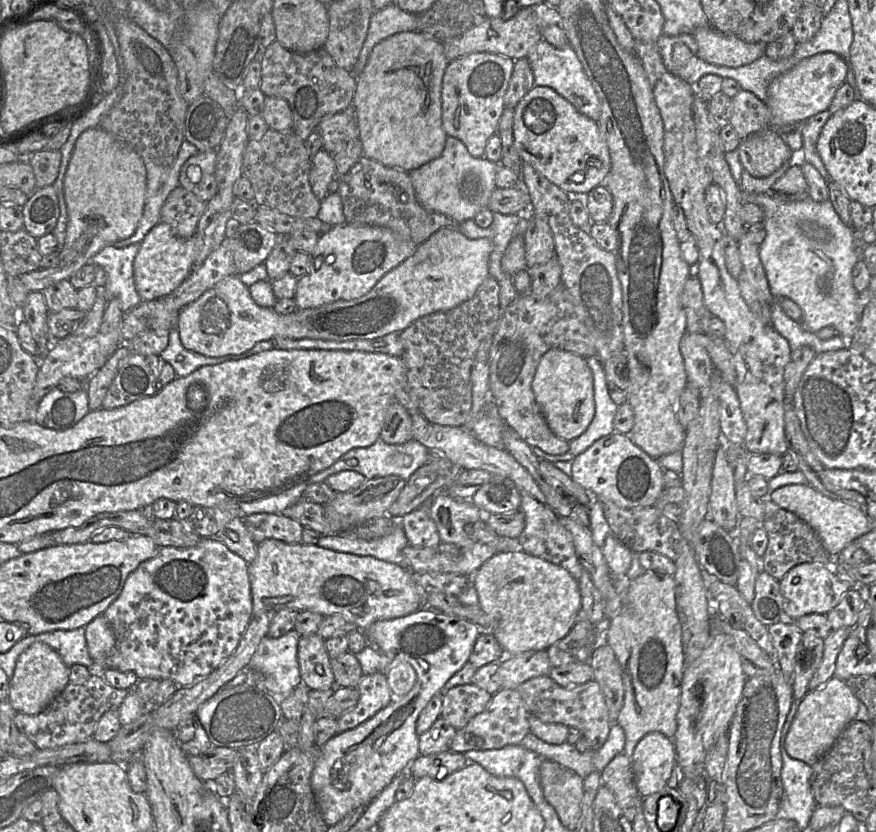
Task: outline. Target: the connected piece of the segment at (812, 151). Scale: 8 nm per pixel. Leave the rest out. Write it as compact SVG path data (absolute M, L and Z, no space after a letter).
M825 110L810 117L802 123L795 123L796 125L801 125L801 134L804 145L803 161L812 164L826 181L832 179L817 151L817 140L819 138L823 126L825 125L830 116L830 111Z

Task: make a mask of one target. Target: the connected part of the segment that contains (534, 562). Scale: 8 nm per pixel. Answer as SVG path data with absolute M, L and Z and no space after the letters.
M521 549L496 553L468 578L477 591L478 605L491 618L491 629L483 631L495 636L506 656L529 650L546 650L565 637L578 617L582 616L577 580L562 566Z

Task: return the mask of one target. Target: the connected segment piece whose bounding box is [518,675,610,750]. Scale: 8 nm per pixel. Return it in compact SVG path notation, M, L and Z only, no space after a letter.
M548 675L531 678L518 687L519 694L530 716L546 724L563 724L578 729L591 744L592 750L600 749L610 731L608 708L599 684L590 680L584 684L564 688Z

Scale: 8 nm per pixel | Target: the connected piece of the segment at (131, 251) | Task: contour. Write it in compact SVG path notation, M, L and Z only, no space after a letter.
M140 243L123 248L106 246L93 255L88 263L102 267L107 273L107 282L99 294L103 294L107 302L113 298L121 301L124 314L138 306L142 300L136 290L133 261L140 248Z

